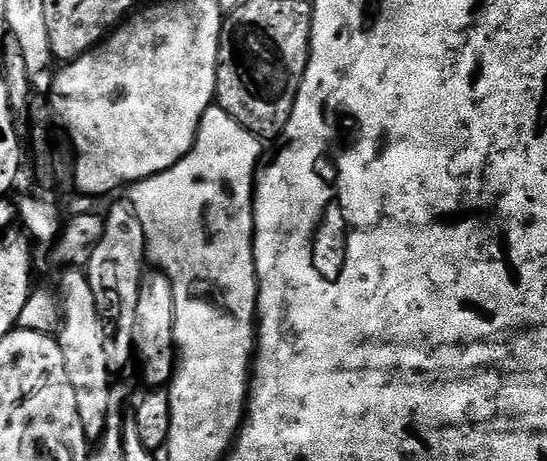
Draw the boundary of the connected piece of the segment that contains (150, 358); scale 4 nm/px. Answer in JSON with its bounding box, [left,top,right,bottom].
[132,269,178,389]

